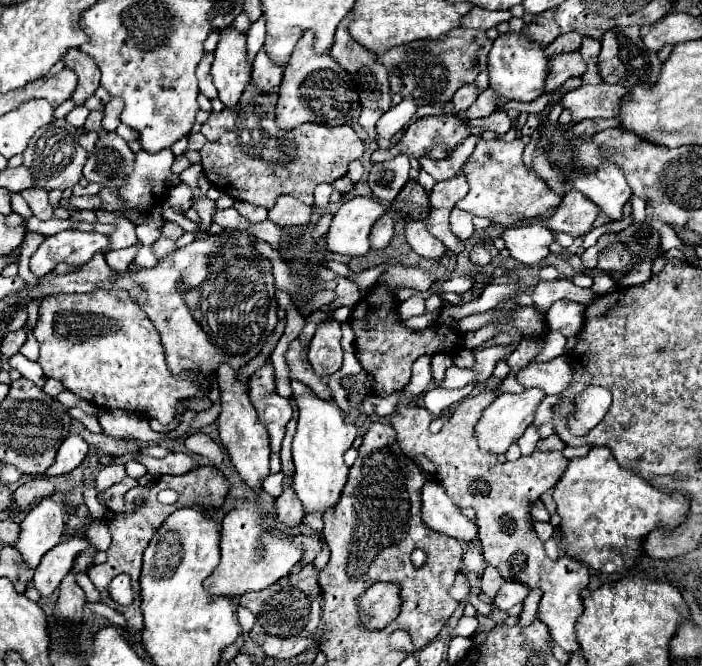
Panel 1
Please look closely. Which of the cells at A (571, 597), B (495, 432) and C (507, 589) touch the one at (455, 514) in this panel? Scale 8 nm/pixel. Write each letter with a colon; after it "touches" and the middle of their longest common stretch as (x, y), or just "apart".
A: touches (446, 492)
B: apart
C: apart

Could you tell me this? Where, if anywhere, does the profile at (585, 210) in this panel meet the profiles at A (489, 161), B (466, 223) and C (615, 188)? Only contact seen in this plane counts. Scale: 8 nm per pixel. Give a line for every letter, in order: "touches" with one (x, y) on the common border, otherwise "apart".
A: touches (560, 203)
B: apart
C: touches (586, 196)

